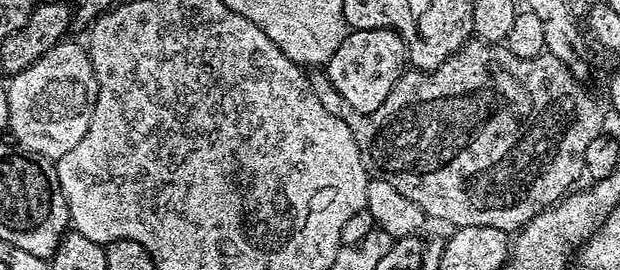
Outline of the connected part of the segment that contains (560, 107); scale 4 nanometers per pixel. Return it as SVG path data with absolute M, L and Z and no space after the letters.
M476 38L467 42L456 55L450 55L437 69L432 71L404 70L393 85L393 89L389 89L389 97L385 97L385 102L368 115L357 113L353 109L353 105L349 105L349 101L345 101L345 97L341 97L341 93L337 93L337 89L333 89L326 70L312 70L309 78L313 93L317 93L321 105L325 105L325 109L329 109L329 113L341 117L341 121L345 121L345 125L349 125L360 151L372 164L375 162L379 166L376 171L374 168L374 178L389 181L389 185L393 185L393 189L397 189L397 193L401 193L401 197L409 197L409 201L413 201L413 205L420 207L428 220L440 219L443 223L452 223L450 226L455 229L488 227L489 229L501 229L508 233L518 232L542 211L552 207L554 203L558 203L578 184L575 182L579 178L581 180L584 178L585 149L589 145L589 141L593 141L593 137L597 137L604 130L602 105L583 88L584 84L580 80L573 77L573 73L569 73L569 69L561 61L557 61L557 57L544 53L532 59L522 59L514 55L506 45L483 43Z

